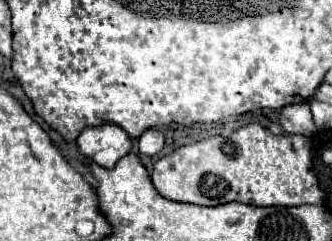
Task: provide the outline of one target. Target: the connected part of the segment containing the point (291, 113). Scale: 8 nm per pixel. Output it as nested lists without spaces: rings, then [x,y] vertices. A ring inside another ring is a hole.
[[[303,102],[303,104],[285,106],[283,112],[281,112],[281,126],[283,126],[285,134],[313,136],[315,134],[315,124],[313,124],[309,104]]]

